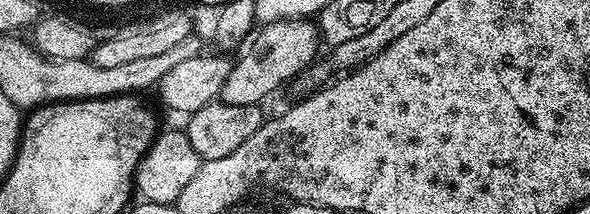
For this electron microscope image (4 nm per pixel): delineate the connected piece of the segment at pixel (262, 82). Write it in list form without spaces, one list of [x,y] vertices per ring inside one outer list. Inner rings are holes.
[[[310,19],[278,20],[276,24],[260,27],[246,48],[247,53],[232,63],[229,78],[225,78],[225,86],[221,86],[219,91],[219,99],[229,106],[262,105],[270,92],[277,91],[283,83],[294,81],[299,73],[306,72],[316,59],[315,51],[321,48],[321,37],[318,27]]]

